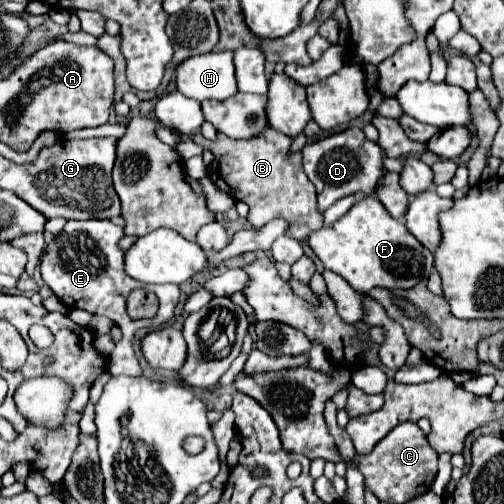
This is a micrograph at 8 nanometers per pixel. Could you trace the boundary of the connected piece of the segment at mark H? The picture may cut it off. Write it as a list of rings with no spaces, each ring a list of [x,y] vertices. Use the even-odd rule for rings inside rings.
[[[212,51],[194,55],[176,65],[178,91],[196,101],[226,99],[236,93],[232,51]]]

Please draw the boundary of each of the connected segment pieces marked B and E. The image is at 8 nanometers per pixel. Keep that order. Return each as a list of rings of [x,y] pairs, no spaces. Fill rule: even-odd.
[[[262,131],[260,135],[254,135],[252,139],[232,139],[232,137],[224,135],[224,133],[218,133],[216,139],[210,141],[210,139],[202,137],[202,133],[196,133],[196,135],[192,135],[192,141],[202,145],[202,147],[206,147],[208,151],[212,151],[218,175],[224,181],[224,183],[216,183],[218,189],[230,193],[236,201],[244,201],[250,207],[248,221],[254,227],[260,229],[272,219],[284,219],[290,225],[288,235],[292,239],[298,239],[298,241],[304,241],[308,237],[308,233],[312,233],[312,231],[322,227],[324,215],[318,209],[316,189],[314,189],[314,185],[310,183],[310,179],[306,177],[306,173],[302,169],[302,153],[290,153],[292,139],[288,135],[278,133],[278,131]]]
[[[88,219],[88,221],[68,221],[60,235],[46,247],[46,255],[42,255],[40,271],[44,283],[52,289],[52,293],[70,309],[84,309],[92,315],[104,315],[112,319],[124,333],[124,343],[118,343],[114,351],[108,355],[108,371],[112,375],[130,375],[140,377],[140,365],[134,357],[132,335],[140,327],[160,327],[172,319],[174,307],[180,299],[178,285],[146,285],[124,273],[124,253],[118,251],[118,241],[122,237],[122,227],[112,221]],[[134,289],[148,289],[160,299],[160,307],[156,317],[152,319],[132,319],[126,313],[126,299]]]

